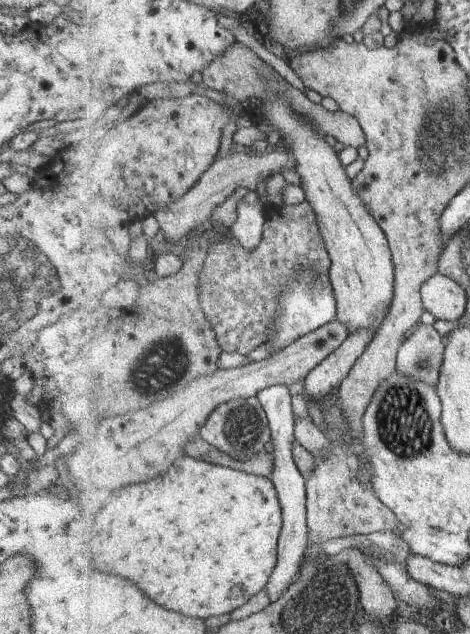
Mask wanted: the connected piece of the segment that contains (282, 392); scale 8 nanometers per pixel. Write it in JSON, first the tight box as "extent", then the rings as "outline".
{"extent":[257,385,310,602],"outline":[[[278,385],[265,388],[257,397],[267,412],[272,431],[276,468],[271,478],[277,488],[284,515],[284,524],[278,547],[278,562],[274,569],[274,574],[270,577],[270,581],[264,590],[269,602],[276,602],[292,584],[291,581],[293,581],[295,573],[301,571],[301,566],[308,551],[310,527],[308,526],[307,479],[299,471],[294,458],[294,443],[297,441],[295,437],[296,416],[293,413],[293,405],[291,405],[289,386]]]}

